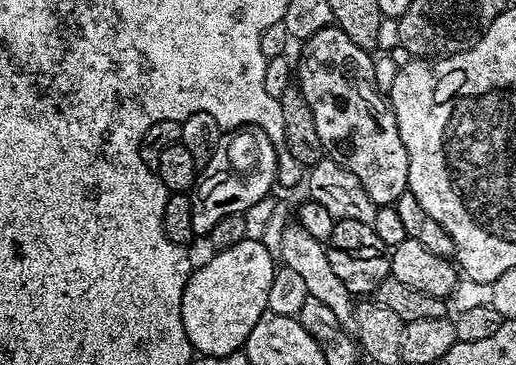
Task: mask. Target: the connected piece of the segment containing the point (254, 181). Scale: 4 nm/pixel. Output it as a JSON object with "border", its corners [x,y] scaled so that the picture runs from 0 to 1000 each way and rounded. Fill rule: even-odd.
{"border":[[[471,348],[467,353],[446,353],[424,378],[411,430],[388,468],[388,488],[378,499],[368,534],[372,562],[372,627],[378,647],[405,647],[411,616],[444,589],[465,589],[479,578],[496,551],[517,542],[525,532],[523,510],[533,510],[539,488],[539,433],[527,386],[512,362],[492,348]]]}

